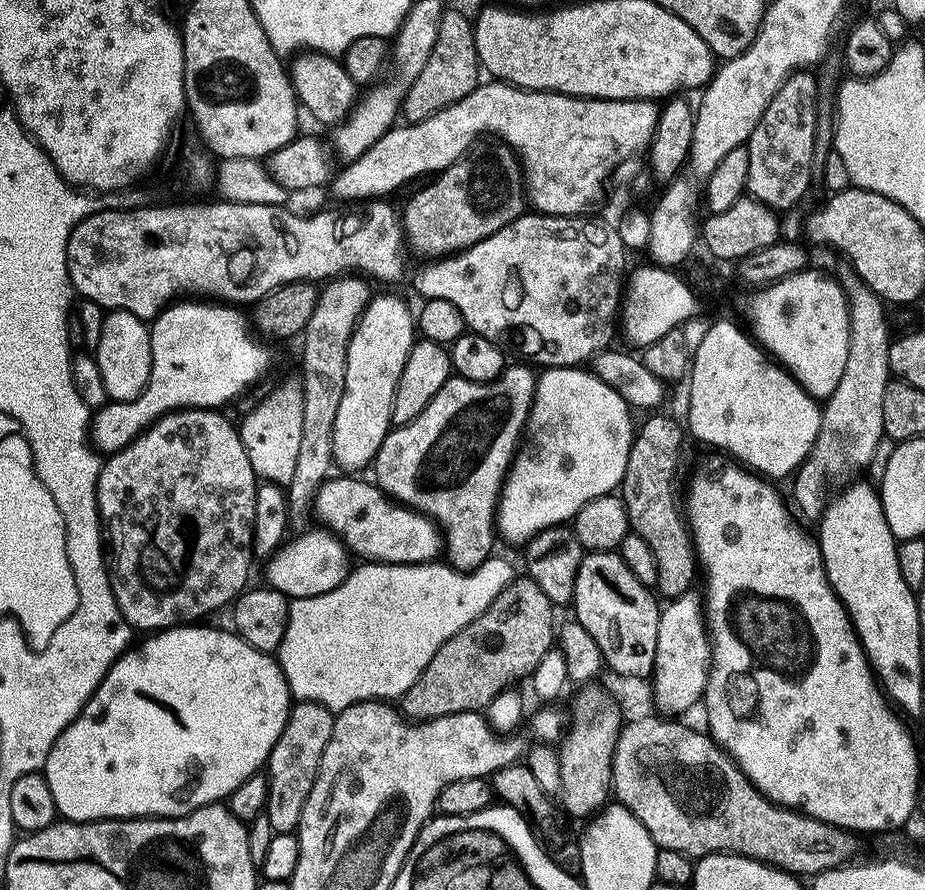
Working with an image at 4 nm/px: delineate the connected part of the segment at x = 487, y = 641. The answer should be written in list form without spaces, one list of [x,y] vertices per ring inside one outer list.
[[[530,578],[513,580],[486,614],[470,622],[462,634],[450,638],[434,654],[434,662],[403,696],[403,715],[413,722],[423,722],[450,714],[483,713],[519,680],[527,681],[539,673],[540,663],[554,652],[558,640],[556,612],[557,605],[542,594],[538,582]]]

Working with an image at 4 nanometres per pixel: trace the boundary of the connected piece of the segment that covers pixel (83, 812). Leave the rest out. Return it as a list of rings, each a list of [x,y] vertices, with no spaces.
[[[177,626],[153,635],[144,645],[133,647],[120,657],[110,674],[98,686],[82,714],[64,731],[62,738],[54,746],[48,759],[46,779],[50,794],[54,794],[56,811],[65,821],[73,824],[94,824],[97,820],[139,820],[141,818],[175,818],[189,816],[199,808],[227,801],[252,776],[257,775],[267,765],[282,730],[294,707],[294,697],[290,686],[280,669],[275,655],[254,650],[245,640],[231,631],[219,632],[208,626]]]

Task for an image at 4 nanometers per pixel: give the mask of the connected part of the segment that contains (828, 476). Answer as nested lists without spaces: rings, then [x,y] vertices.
[[[842,264],[836,278],[841,289],[848,293],[848,302],[852,310],[852,333],[850,334],[850,354],[846,362],[846,374],[842,374],[842,382],[838,382],[838,390],[834,390],[834,394],[828,397],[823,405],[824,421],[820,436],[816,439],[815,449],[808,457],[808,463],[802,465],[794,477],[797,504],[795,507],[798,512],[798,507],[800,507],[799,515],[805,521],[813,520],[813,522],[819,521],[824,515],[826,507],[824,495],[828,492],[828,480],[842,480],[854,472],[862,471],[863,473],[870,469],[873,460],[878,456],[880,443],[885,443],[886,440],[884,435],[886,417],[882,415],[886,410],[886,390],[894,379],[890,370],[890,346],[893,337],[888,336],[888,316],[884,313],[885,301],[881,300],[865,284],[852,265]]]

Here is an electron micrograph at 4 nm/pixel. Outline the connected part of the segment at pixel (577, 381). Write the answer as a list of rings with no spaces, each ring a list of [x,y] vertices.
[[[583,367],[557,368],[554,376],[556,384],[541,383],[537,387],[522,447],[516,453],[516,461],[512,463],[512,471],[500,494],[496,527],[503,543],[505,540],[508,544],[528,545],[538,534],[575,521],[576,515],[587,504],[613,495],[624,482],[634,439],[633,409],[618,390],[608,386],[592,370]]]

